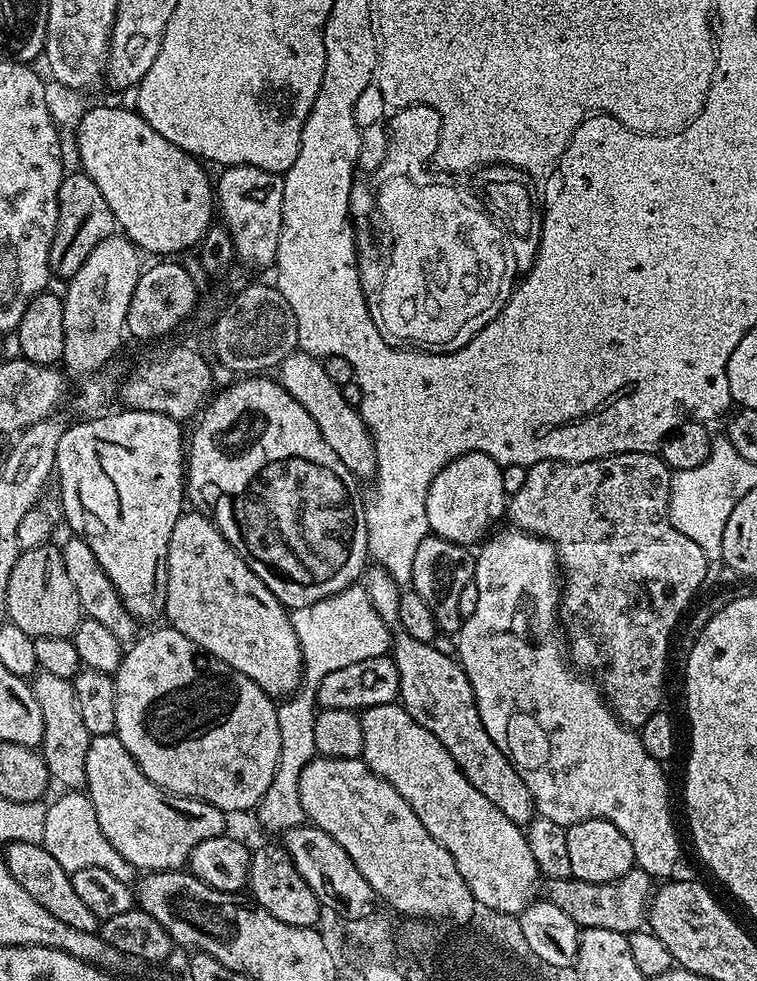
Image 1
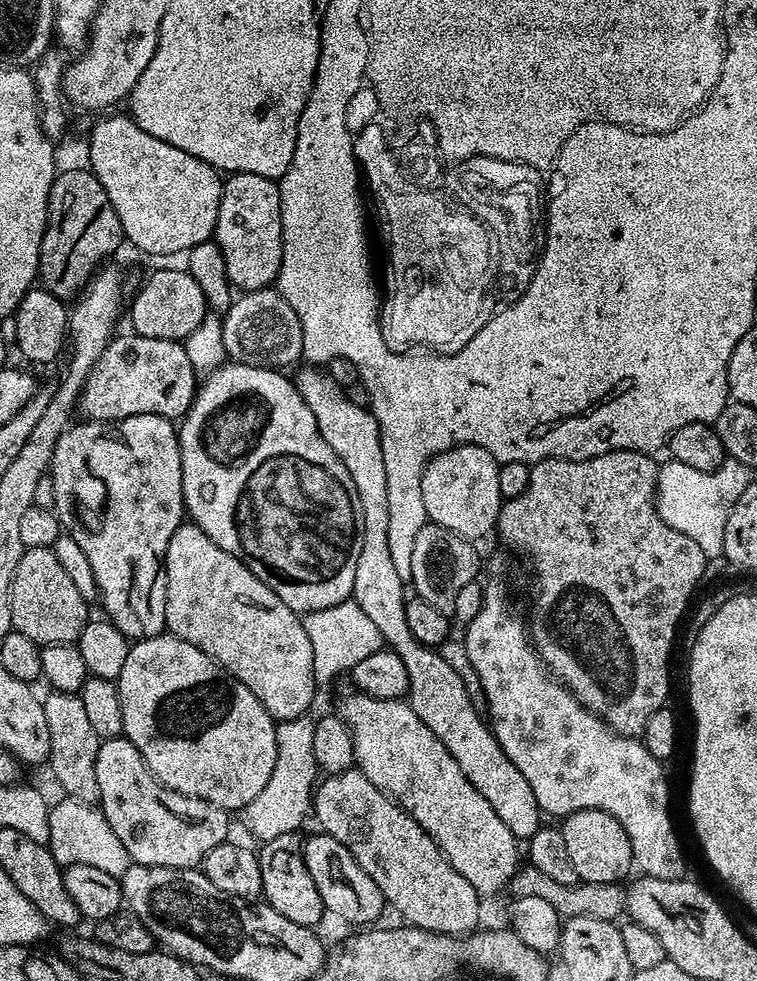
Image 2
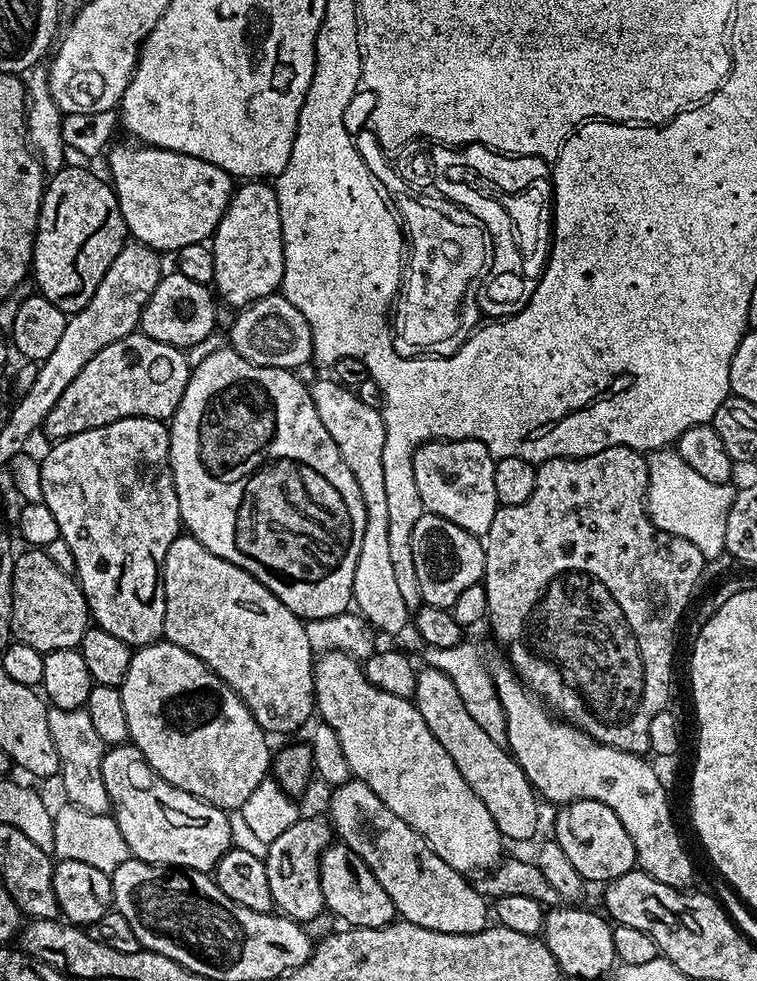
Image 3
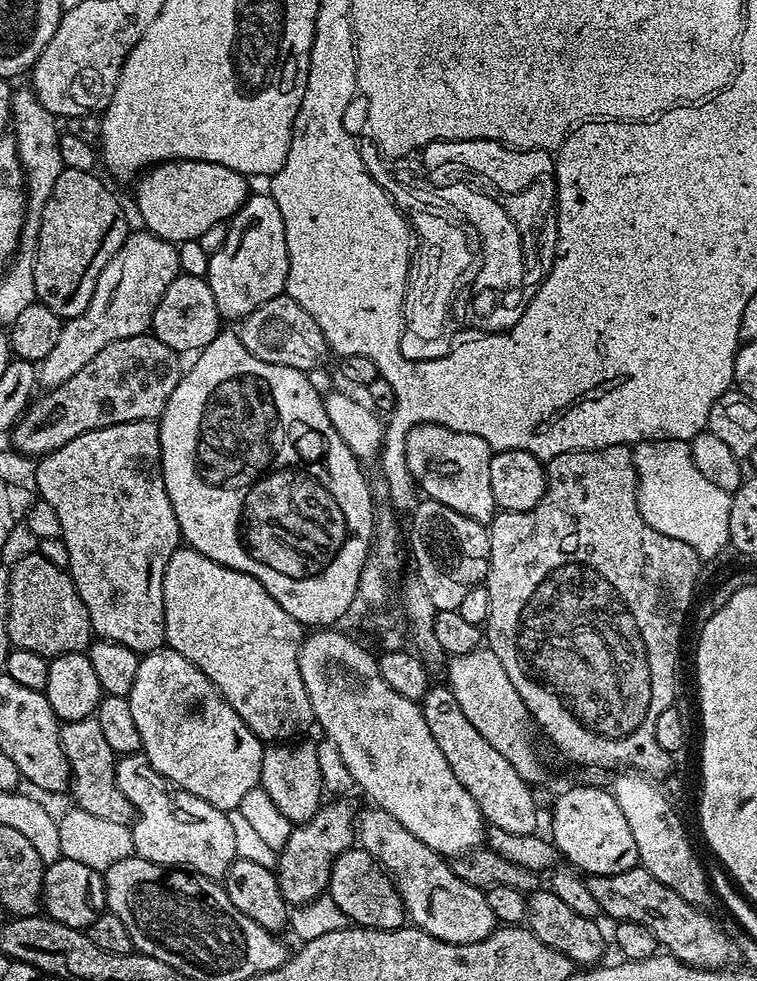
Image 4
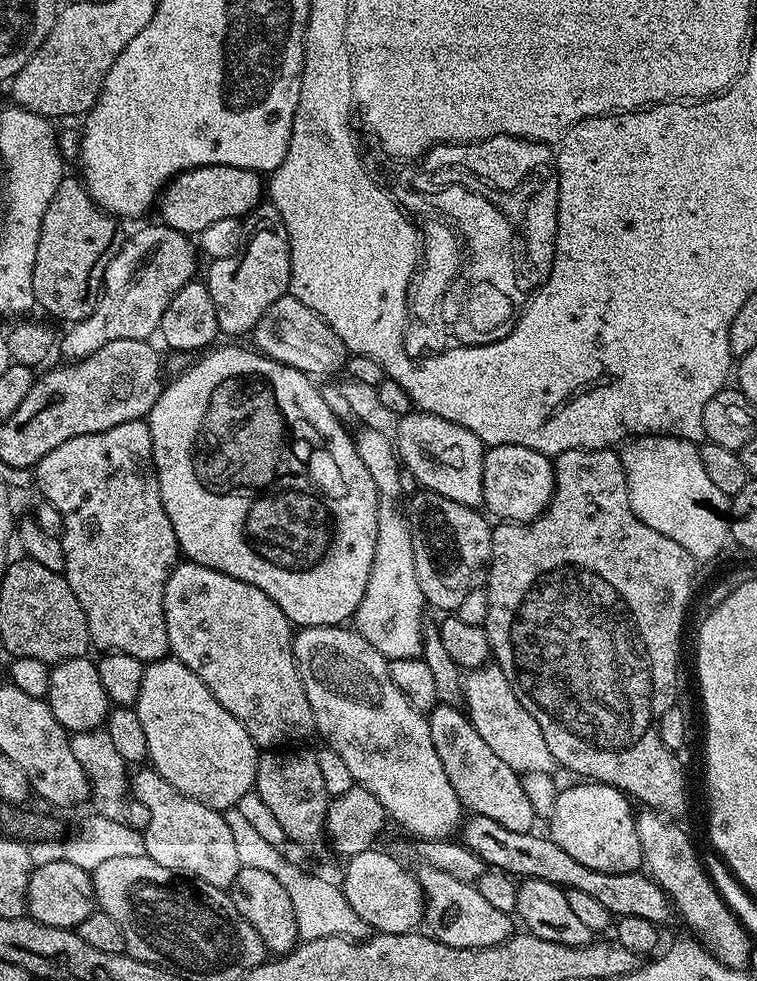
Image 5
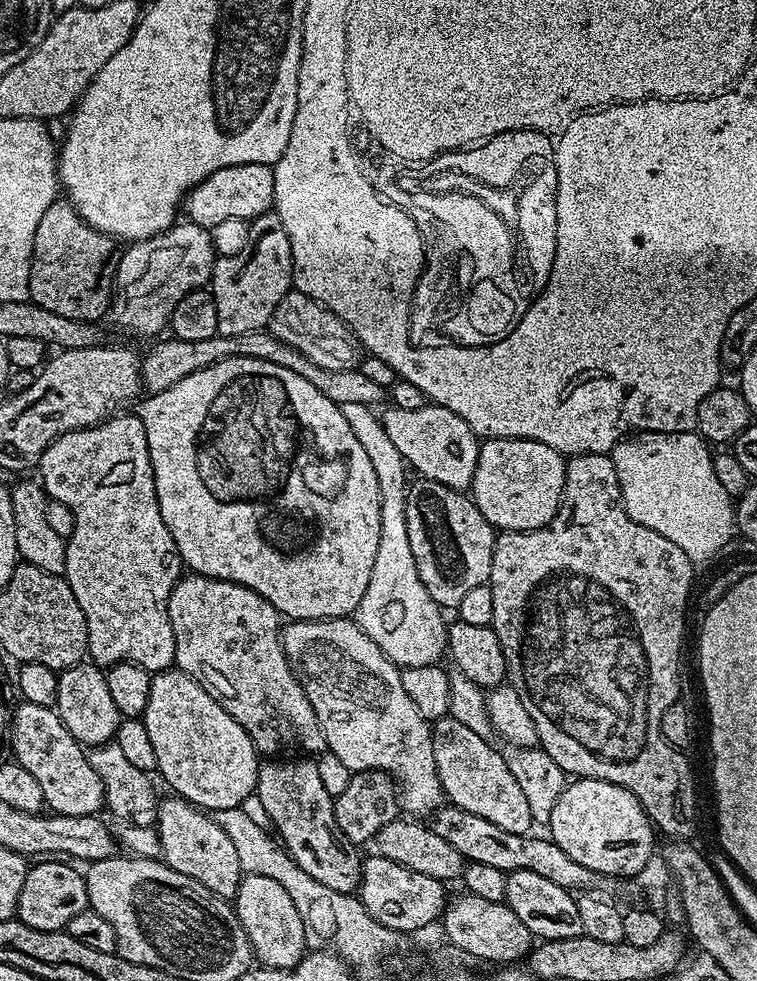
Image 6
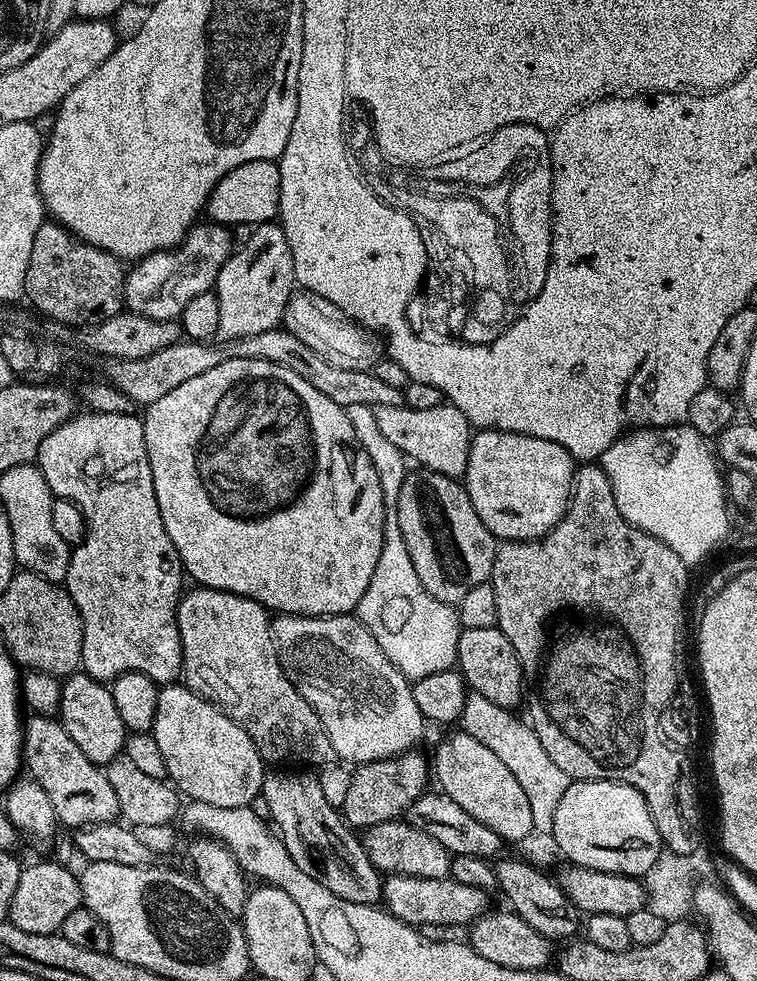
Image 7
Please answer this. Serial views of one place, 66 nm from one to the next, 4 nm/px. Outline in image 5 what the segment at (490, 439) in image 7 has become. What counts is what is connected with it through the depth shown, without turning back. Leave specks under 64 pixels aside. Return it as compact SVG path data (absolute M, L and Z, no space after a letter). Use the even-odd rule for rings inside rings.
M493 444L484 453L482 466L483 507L500 522L527 524L548 509L556 485L556 469L538 450L513 444ZM489 508L489 509L488 509ZM492 512L493 513L492 513Z

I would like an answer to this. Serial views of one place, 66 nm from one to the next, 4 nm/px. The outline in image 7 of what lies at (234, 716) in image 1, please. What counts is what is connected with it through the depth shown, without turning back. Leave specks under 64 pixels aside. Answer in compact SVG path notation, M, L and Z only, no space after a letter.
M173 682L160 688L156 717L152 723L151 733L152 737L158 742L158 750L162 750L162 762L166 762L166 770L168 771L167 779L169 781L173 780L188 795L187 799L189 801L206 802L210 806L238 806L239 808L246 808L251 805L252 800L256 796L261 795L266 775L266 764L265 761L261 760L260 751L254 746L254 742L246 734L246 730L242 730L227 714L213 706L208 700L203 700L197 692L192 691L191 688L185 686L183 683Z

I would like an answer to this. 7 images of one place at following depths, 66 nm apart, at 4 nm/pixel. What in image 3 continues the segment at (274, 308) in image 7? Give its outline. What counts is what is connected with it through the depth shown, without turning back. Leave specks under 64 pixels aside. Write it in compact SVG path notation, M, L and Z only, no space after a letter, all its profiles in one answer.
M252 178L235 189L232 200L218 222L215 232L210 237L210 247L214 254L214 292L221 301L224 300L239 310L253 304L258 298L273 295L280 288L284 273L284 235L282 234L282 218L278 210L278 198L275 187L260 178Z

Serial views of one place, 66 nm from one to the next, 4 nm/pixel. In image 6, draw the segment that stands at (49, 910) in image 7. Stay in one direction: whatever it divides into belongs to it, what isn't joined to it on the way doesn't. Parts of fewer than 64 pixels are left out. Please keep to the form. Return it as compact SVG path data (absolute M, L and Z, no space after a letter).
M44 858L29 867L26 882L22 882L22 894L18 894L16 916L22 923L26 926L34 926L34 930L63 932L67 929L70 918L74 918L74 914L82 914L82 910L88 907L85 873L81 869L79 872L78 869L71 868L71 866L76 867L60 858Z

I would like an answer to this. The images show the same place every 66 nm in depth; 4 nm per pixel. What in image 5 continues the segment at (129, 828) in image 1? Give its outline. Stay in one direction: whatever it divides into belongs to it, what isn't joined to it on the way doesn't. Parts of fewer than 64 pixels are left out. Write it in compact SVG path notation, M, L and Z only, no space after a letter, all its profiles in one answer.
M151 766L141 767L137 772L140 773L131 777L130 792L138 803L143 804L146 813L146 823L142 828L144 855L185 878L205 880L215 888L231 889L241 866L238 862L238 849L234 846L234 834L230 834L230 826L224 820L224 812L182 794L177 788L170 786L170 782L166 782L166 778L159 776Z

